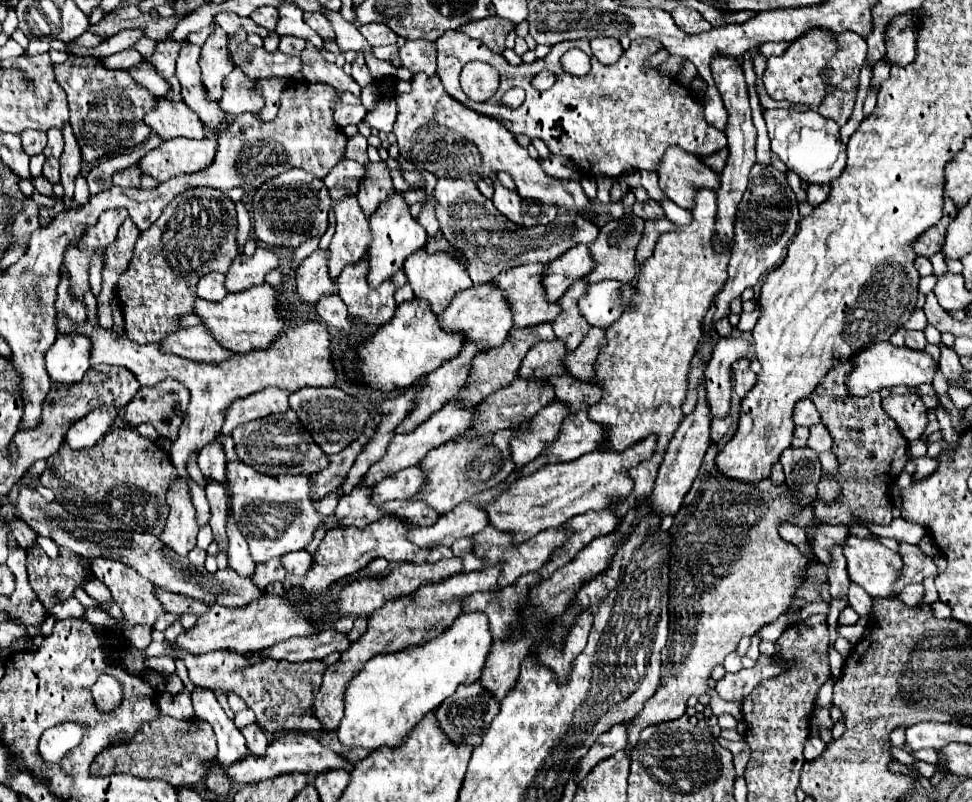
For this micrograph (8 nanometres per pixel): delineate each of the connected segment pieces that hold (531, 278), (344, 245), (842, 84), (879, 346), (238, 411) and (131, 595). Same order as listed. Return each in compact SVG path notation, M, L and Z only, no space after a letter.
M525 264L511 268L507 272L501 272L499 276L491 278L491 284L505 296L511 312L513 312L513 326L517 328L527 328L527 326L537 326L555 320L559 316L559 308L555 308L555 302L547 302L543 296L543 268L545 264Z
M355 196L335 202L335 220L337 226L327 260L331 280L337 280L345 266L357 264L367 252L367 240L371 240L371 232L367 232L367 218L363 216Z
M841 32L841 34L835 36L835 40L837 40L837 52L821 72L827 80L827 84L833 88L833 92L827 94L823 98L823 102L819 104L819 114L825 116L825 118L833 118L839 126L843 126L853 114L855 92L857 92L857 86L859 86L859 70L863 66L865 56L867 56L867 44L865 44L865 38L861 38L855 32Z
M875 342L869 348L861 350L855 356L853 370L847 374L847 392L849 396L869 396L873 392L879 392L883 388L893 388L893 386L919 386L919 384L931 384L935 366L931 362L931 356L927 352L911 352L909 348L895 348L889 342Z
M265 388L263 392L257 392L253 396L235 400L231 408L225 410L225 422L221 432L231 434L231 430L239 424L265 418L269 414L283 414L289 410L289 392L283 392L279 388Z
M95 558L91 564L93 574L109 588L119 608L123 608L125 622L131 626L153 626L153 622L163 614L163 606L155 600L153 594L155 586L145 580L137 570L123 566L123 562Z

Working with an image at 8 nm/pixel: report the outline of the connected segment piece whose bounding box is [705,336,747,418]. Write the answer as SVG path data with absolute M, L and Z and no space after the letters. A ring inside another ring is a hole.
M743 336L719 338L715 352L705 368L705 390L711 418L725 418L731 400L731 364L747 354L747 340Z

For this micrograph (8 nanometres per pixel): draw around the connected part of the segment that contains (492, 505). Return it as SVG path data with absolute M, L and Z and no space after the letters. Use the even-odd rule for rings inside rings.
M647 436L643 442L627 448L625 452L595 450L573 462L545 464L535 474L511 482L509 488L501 492L495 500L483 504L483 510L487 512L489 524L493 528L509 532L513 536L513 544L521 544L537 532L559 528L577 514L585 514L589 510L603 510L609 506L609 502L617 498L627 498L633 488L627 470L647 460L653 454L653 450L655 436Z

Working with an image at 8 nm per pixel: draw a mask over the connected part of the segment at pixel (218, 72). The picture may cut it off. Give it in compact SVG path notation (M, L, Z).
M213 28L211 36L203 44L199 66L201 82L209 100L219 100L223 92L223 76L233 70L231 60L227 60L227 34L219 32L219 28Z

